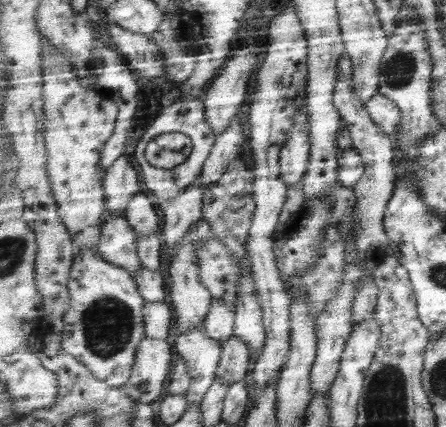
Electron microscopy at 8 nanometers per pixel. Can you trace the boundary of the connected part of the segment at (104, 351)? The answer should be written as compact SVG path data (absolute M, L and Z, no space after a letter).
M99 246L78 251L69 284L71 308L65 314L67 328L63 346L87 364L98 380L122 388L133 376L141 342L148 337L145 318L147 300L129 270L109 262Z

